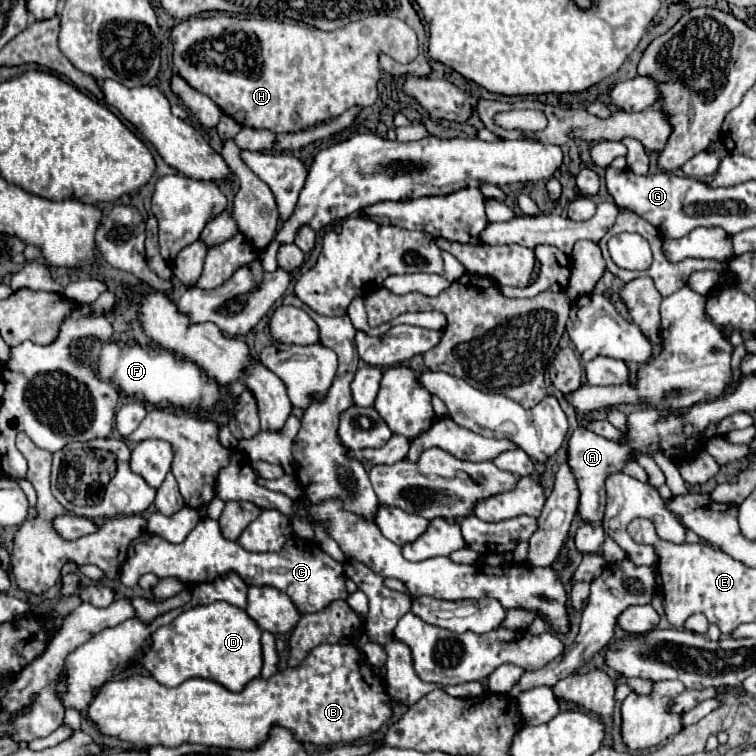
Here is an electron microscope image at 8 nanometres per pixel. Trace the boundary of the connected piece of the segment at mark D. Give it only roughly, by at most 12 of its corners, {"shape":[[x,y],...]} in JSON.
{"shape":[[227,602],[151,634],[163,686],[207,678],[241,692],[261,674],[261,632]]}

